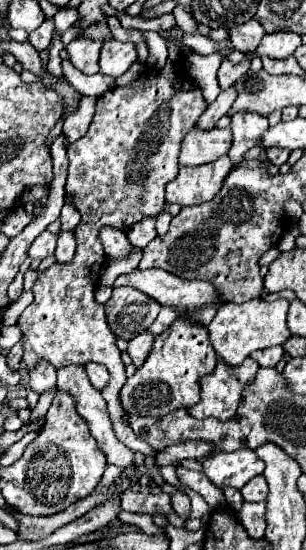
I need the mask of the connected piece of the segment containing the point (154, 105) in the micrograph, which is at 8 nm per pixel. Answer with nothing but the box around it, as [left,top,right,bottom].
[17,25,207,457]

